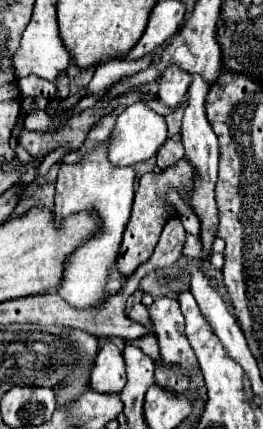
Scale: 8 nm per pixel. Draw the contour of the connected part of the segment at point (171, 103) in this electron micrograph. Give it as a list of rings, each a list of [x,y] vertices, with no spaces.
[[[169,66],[169,70],[165,70],[165,74],[159,78],[159,102],[163,102],[167,108],[179,106],[185,100],[189,82],[191,78],[185,70],[181,70],[179,66]]]

